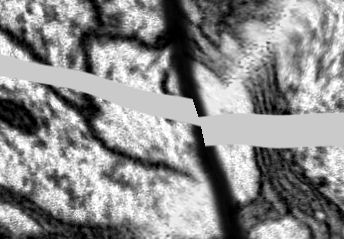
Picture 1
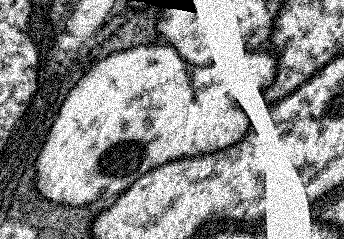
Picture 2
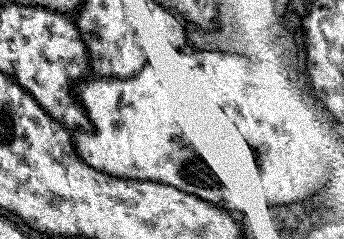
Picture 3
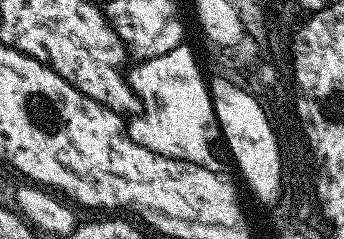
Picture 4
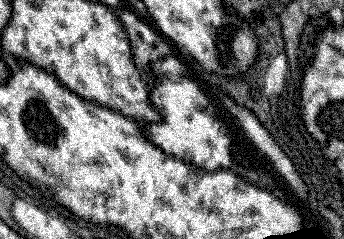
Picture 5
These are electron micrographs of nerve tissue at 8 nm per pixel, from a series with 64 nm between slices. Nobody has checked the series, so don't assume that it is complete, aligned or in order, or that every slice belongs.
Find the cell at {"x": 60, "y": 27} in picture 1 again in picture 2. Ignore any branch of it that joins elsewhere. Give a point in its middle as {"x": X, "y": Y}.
{"x": 327, "y": 14}

